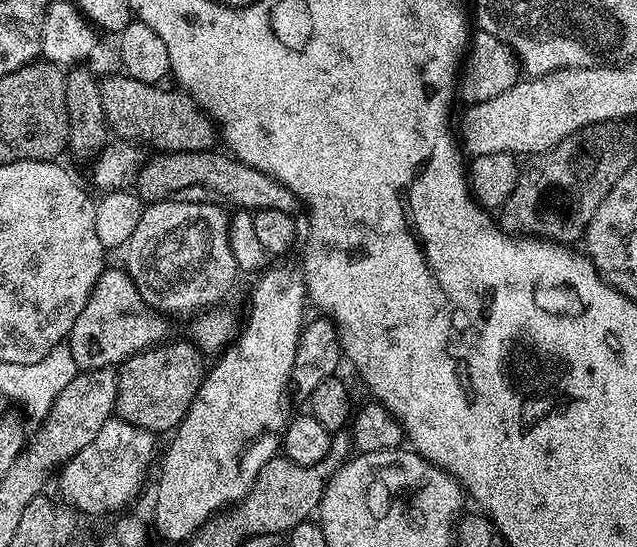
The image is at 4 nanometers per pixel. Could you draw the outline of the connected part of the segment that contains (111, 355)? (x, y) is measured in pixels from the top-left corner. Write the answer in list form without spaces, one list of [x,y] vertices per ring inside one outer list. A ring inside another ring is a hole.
[[[121,267],[103,268],[96,286],[91,290],[80,318],[72,326],[68,343],[72,358],[76,358],[79,369],[109,368],[121,365],[122,361],[136,355],[144,348],[152,348],[163,343],[163,317],[143,304],[136,286]]]

